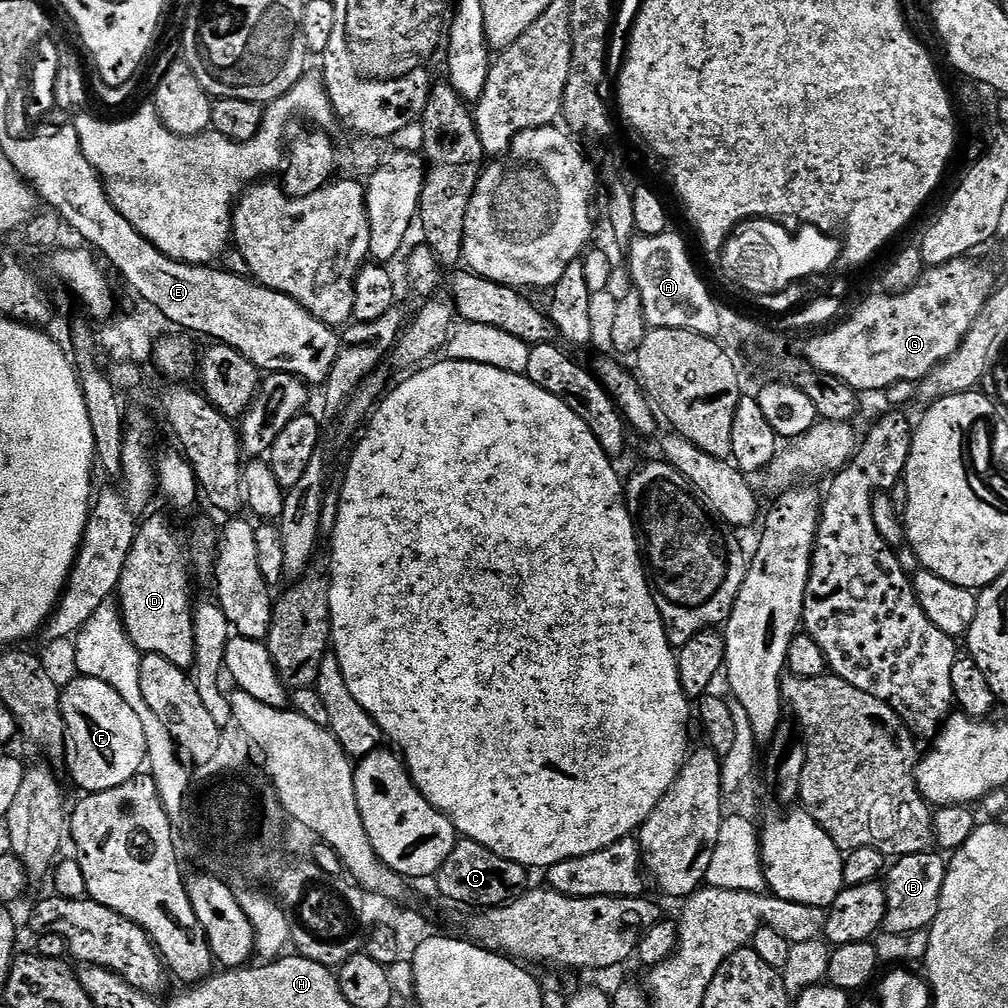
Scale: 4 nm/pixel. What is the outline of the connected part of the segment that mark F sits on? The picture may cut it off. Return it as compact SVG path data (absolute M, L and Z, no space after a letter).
M79 675L62 689L60 709L70 748L72 744L72 780L81 793L114 790L114 786L141 775L148 758L141 719L117 690L98 678Z

